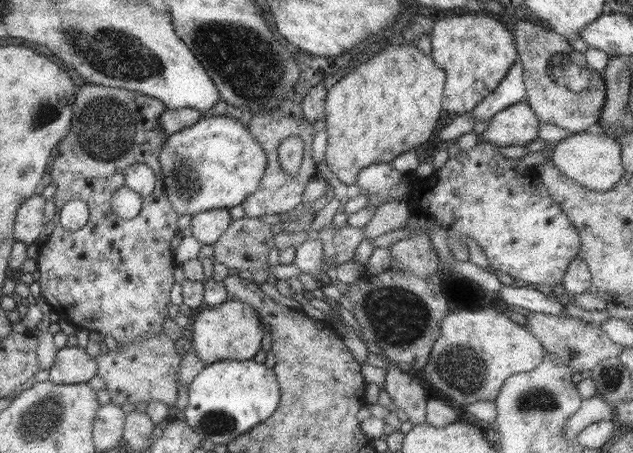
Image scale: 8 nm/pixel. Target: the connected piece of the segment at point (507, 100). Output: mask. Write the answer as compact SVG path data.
M518 59L513 64L506 77L498 84L496 92L490 93L474 110L472 115L476 123L490 121L500 111L525 100L526 86L523 80L523 65Z

